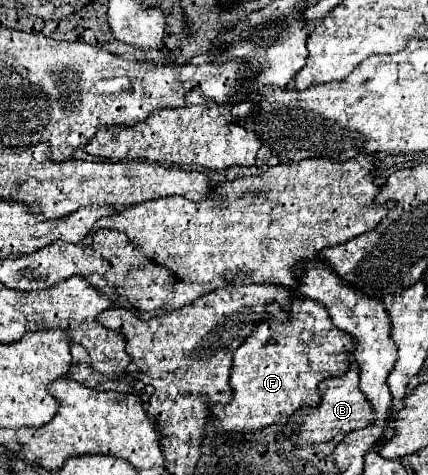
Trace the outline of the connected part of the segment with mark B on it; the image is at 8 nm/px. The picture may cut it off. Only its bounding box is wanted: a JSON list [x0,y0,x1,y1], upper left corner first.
[283,364,375,446]

